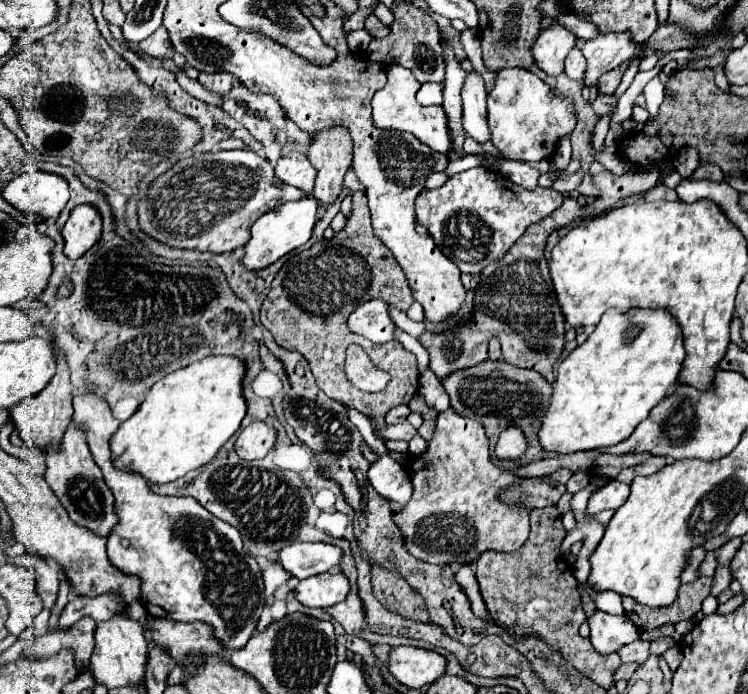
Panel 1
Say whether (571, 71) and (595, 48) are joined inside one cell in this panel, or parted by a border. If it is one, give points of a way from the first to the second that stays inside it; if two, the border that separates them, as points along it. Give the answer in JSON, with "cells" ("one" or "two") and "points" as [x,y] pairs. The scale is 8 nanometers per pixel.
{"cells":"two","points":[[578,46],[579,48],[581,48],[582,53],[584,54],[585,62],[587,62],[587,73],[585,76],[584,86]]}

